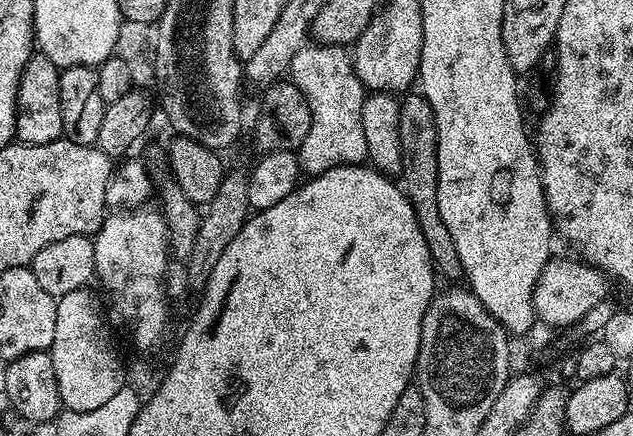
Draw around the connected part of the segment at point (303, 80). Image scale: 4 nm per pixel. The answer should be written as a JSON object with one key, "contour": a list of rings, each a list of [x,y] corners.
{"contour":[[[307,43],[295,51],[287,77],[303,91],[313,117],[307,139],[303,139],[300,149],[296,150],[302,174],[316,175],[340,165],[362,164],[367,158],[367,139],[363,139],[361,108],[367,90],[355,75],[350,50],[340,45]]]}

